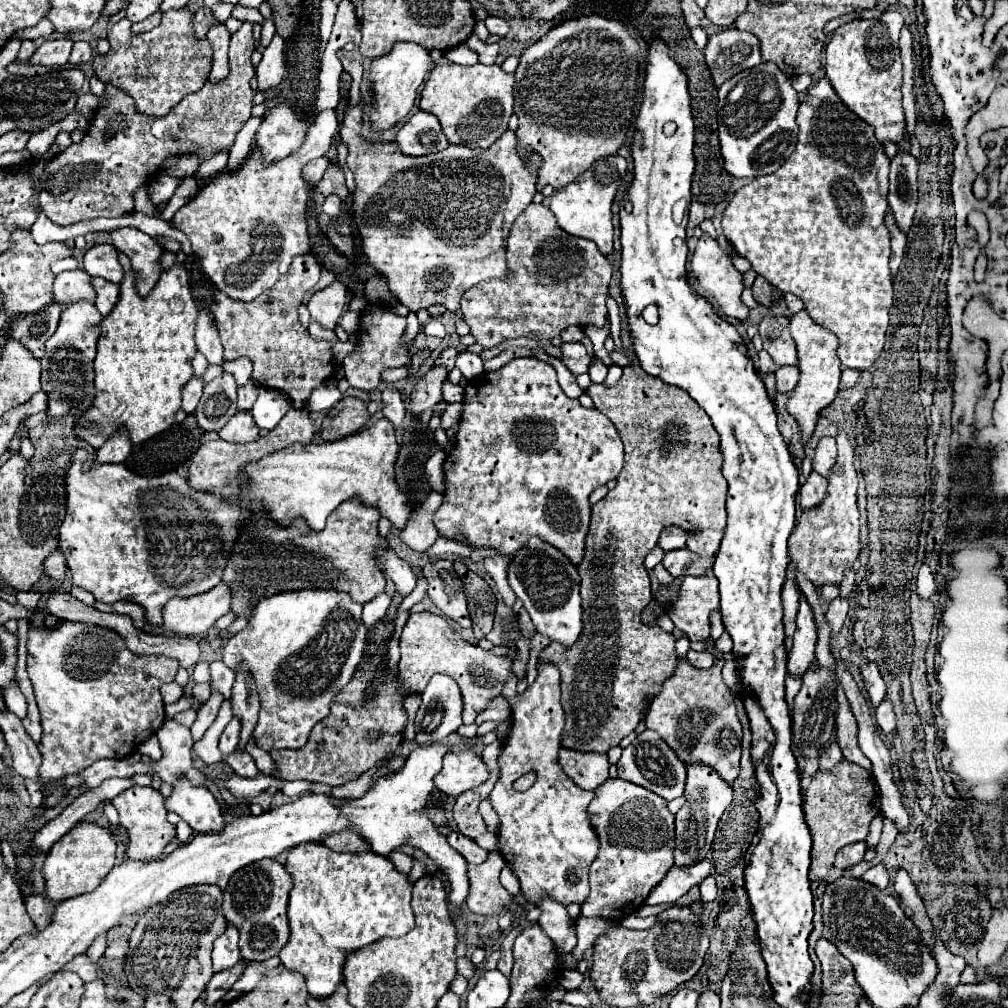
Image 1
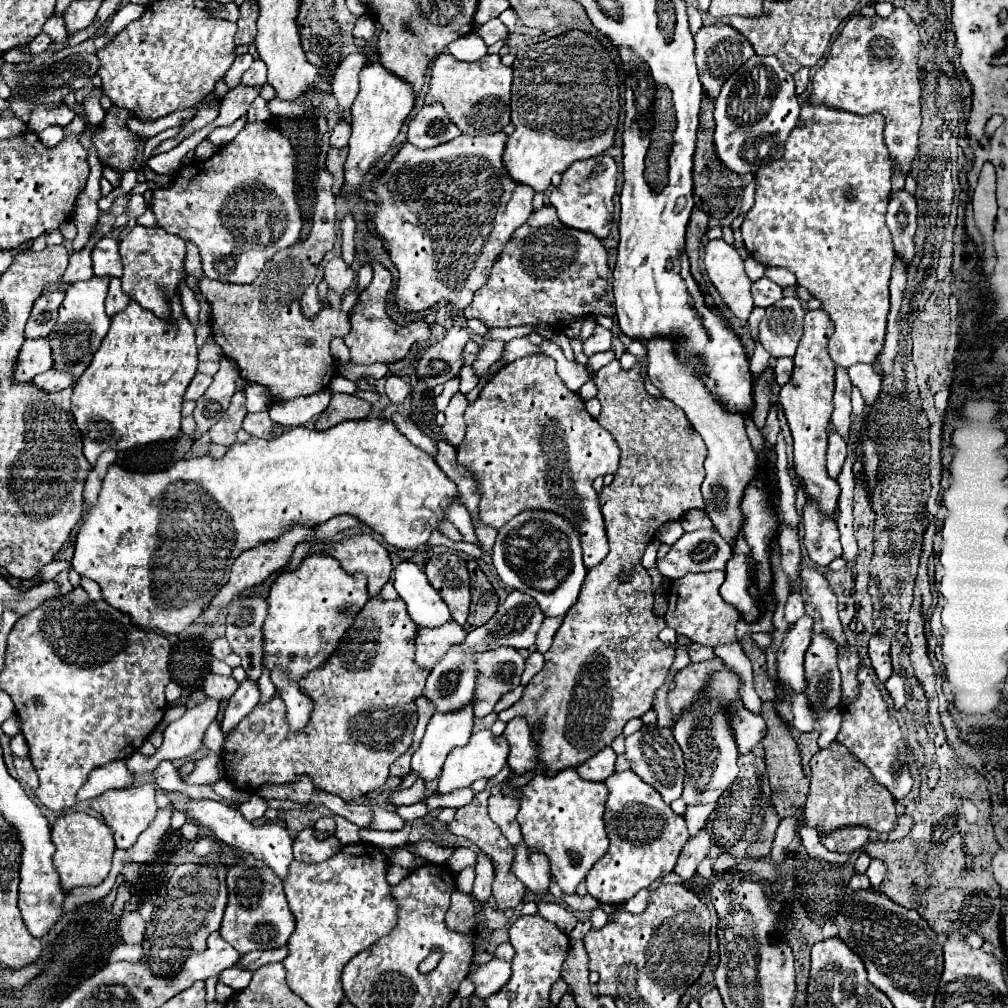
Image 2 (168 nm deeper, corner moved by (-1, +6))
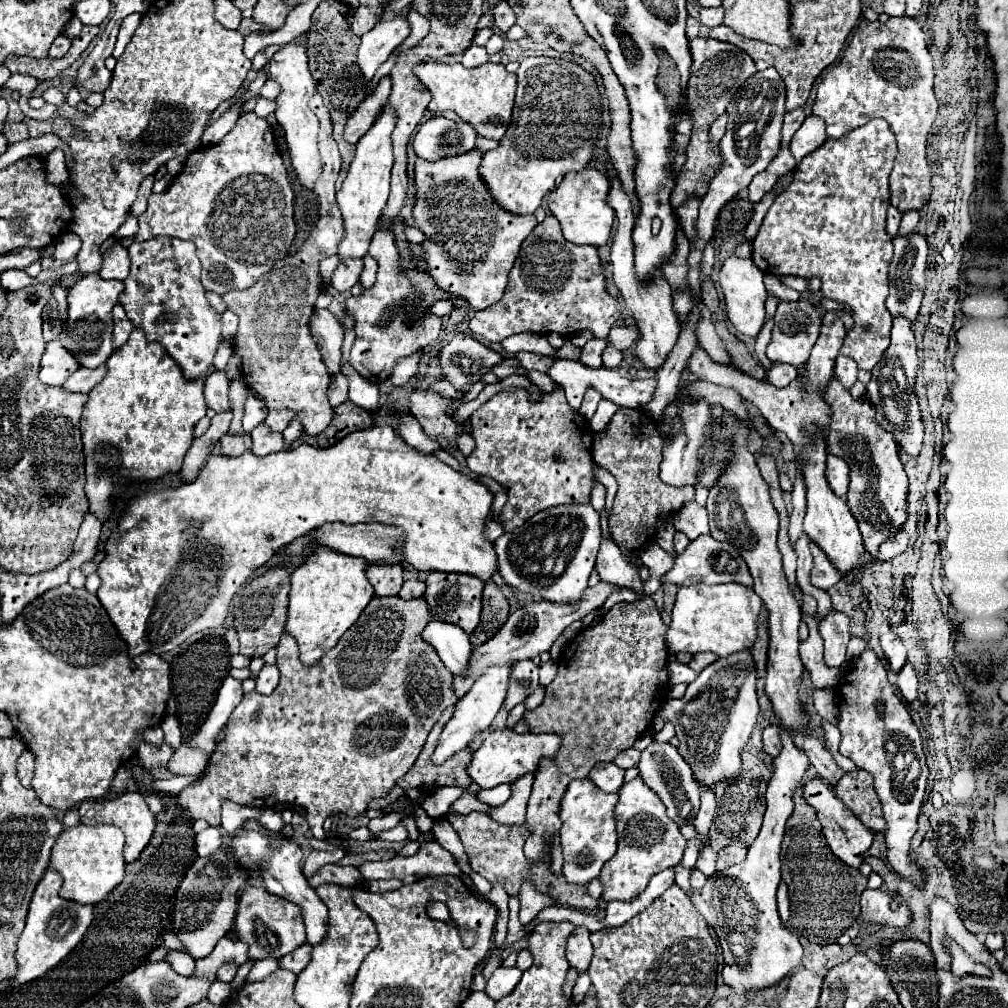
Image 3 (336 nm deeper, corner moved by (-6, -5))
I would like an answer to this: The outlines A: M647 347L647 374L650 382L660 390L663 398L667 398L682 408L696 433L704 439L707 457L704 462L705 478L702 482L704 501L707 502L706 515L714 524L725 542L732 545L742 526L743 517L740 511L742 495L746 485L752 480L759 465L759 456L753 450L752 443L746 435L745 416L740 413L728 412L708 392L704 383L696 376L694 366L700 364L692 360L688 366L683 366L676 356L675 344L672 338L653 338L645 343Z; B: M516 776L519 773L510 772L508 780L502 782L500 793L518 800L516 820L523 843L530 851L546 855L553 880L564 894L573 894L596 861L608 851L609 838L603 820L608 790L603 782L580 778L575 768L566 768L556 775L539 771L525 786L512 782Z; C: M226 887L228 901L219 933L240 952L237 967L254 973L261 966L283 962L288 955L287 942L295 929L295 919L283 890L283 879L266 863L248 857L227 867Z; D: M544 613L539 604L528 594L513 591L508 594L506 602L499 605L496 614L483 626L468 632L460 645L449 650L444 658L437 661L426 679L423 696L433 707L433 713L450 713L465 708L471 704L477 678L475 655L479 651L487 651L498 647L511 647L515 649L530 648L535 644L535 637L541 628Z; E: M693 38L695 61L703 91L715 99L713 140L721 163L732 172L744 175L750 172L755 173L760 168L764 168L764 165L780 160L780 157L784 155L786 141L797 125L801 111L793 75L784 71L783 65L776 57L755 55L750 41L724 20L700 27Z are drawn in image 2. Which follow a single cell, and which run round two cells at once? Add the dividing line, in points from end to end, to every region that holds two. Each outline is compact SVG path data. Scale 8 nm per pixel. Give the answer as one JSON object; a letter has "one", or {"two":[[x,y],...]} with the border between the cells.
{"A":"one","B":"one","C":{"two":[[286,945],[263,950],[253,949],[241,955]]},"D":"one","E":{"two":[[754,55],[722,84],[715,98]]}}

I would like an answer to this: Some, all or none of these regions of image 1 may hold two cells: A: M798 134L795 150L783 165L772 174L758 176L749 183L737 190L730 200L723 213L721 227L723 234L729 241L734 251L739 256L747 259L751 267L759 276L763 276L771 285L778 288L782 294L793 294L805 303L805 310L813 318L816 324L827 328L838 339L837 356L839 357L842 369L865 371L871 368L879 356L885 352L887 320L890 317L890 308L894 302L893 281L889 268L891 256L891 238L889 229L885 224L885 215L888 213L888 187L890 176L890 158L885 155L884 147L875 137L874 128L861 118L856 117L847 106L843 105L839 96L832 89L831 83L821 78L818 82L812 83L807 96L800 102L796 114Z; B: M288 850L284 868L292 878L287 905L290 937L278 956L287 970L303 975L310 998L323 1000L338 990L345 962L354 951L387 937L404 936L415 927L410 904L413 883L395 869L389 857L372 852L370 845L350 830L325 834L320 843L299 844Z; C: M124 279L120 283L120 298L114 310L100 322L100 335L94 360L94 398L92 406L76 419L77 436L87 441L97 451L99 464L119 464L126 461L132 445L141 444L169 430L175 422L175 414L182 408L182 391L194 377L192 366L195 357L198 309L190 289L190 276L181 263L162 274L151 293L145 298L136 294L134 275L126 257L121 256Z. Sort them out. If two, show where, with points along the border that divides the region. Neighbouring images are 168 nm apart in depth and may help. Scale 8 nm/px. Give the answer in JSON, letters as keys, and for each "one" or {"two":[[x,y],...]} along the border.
{"A":"one","B":{"two":[[319,843],[323,843],[337,852],[371,851]]},"C":{"two":[[132,444],[126,430],[120,427],[97,451]]}}

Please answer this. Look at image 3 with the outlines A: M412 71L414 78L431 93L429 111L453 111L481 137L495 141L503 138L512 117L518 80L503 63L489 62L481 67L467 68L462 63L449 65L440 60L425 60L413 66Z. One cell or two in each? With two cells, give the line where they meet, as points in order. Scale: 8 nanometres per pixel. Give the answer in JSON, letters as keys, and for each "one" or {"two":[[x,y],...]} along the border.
{"A":"one"}

